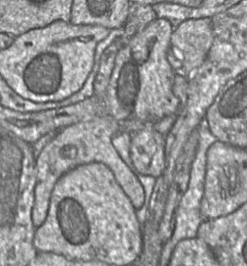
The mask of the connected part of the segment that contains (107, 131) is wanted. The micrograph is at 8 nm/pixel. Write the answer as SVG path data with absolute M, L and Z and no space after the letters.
M102 115L91 120L72 124L61 129L56 136L48 142L36 156L37 182L34 189L34 206L32 209L32 222L37 228L46 220L50 197L56 182L67 172L79 165L91 162L100 162L107 165L113 172L118 184L138 210L145 203L145 191L136 175L124 162L112 144L114 135L125 132L120 123L110 115Z

